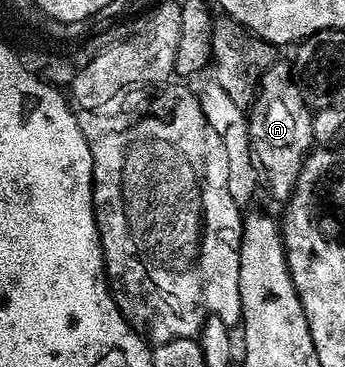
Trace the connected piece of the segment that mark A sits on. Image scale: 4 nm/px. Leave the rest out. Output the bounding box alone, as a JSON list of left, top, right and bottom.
[248,62,314,202]

